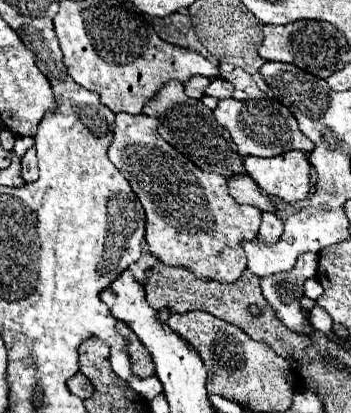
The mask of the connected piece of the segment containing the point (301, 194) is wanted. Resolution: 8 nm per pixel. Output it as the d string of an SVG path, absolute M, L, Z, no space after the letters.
M302 151L276 157L244 157L244 167L266 195L292 203L308 197L310 163Z

